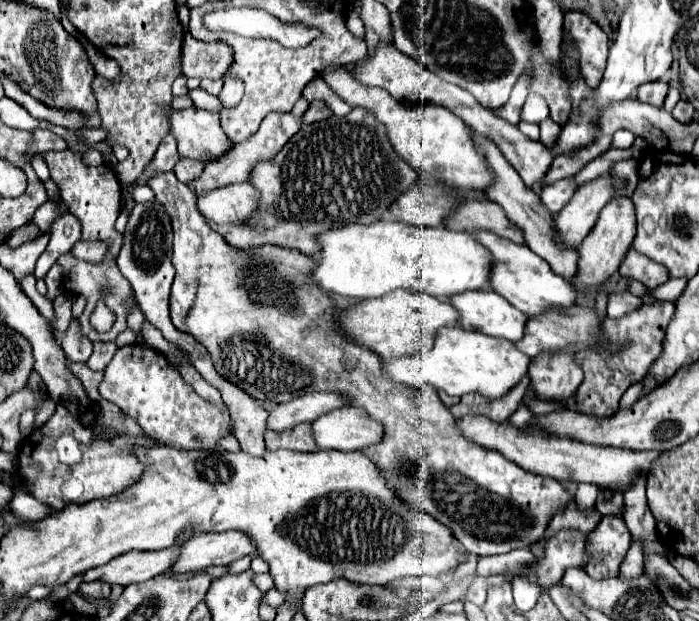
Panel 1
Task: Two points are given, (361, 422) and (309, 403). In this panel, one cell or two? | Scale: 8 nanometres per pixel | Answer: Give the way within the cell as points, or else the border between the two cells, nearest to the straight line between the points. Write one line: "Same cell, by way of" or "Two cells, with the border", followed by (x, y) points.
Two cells, with the border (311, 423), (316, 418), (318, 418), (318, 416), (324, 415), (326, 412), (330, 412), (330, 410), (335, 410), (336, 408), (346, 407), (349, 405)

